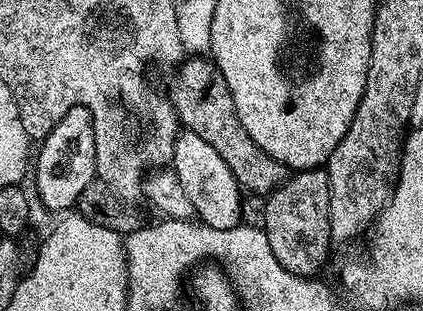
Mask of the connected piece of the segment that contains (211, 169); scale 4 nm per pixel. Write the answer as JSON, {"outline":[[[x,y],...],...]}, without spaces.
{"outline":[[[179,132],[178,139],[174,142],[172,168],[180,179],[188,199],[192,199],[192,207],[201,224],[213,229],[227,229],[236,227],[243,220],[244,193],[238,180],[234,178],[232,171],[228,171],[228,163],[224,163],[224,159],[220,159],[220,155],[216,155],[216,150],[209,143],[204,143],[200,135]]]}

